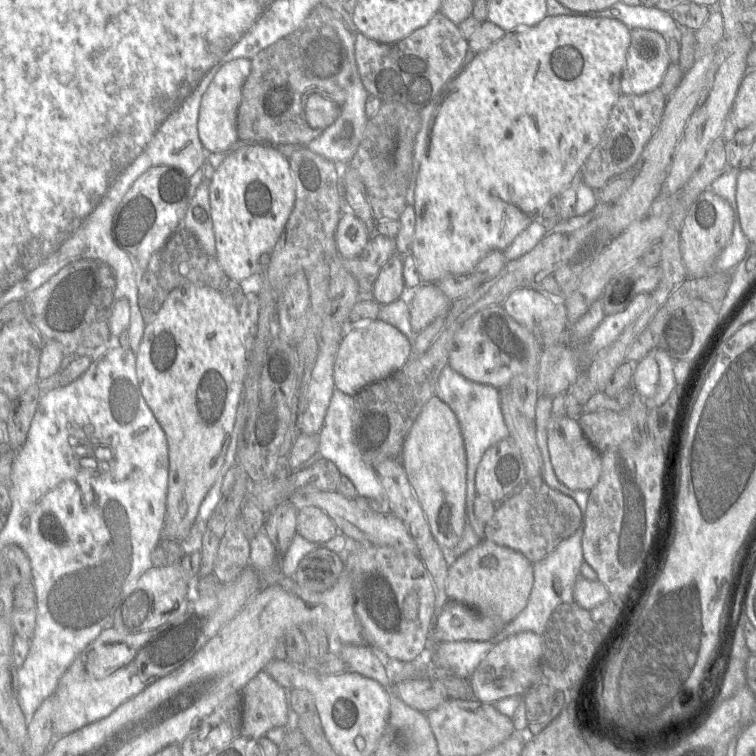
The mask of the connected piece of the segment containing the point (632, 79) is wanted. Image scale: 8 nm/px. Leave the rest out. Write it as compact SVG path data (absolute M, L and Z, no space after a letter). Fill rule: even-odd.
M631 29L631 43L621 78L621 93L643 95L659 88L670 64L664 35L649 29Z

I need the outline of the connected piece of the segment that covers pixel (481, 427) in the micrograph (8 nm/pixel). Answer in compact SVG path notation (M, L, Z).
M447 365L439 376L435 395L451 408L460 425L467 463L466 519L478 538L483 540L485 525L479 522L474 514L474 500L478 495L476 492L476 471L484 453L494 444L509 438L509 431L500 404L500 390L491 385L469 380Z

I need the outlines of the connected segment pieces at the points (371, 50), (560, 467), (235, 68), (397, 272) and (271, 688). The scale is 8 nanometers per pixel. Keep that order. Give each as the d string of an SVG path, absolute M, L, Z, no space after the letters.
M437 12L424 27L397 43L380 43L362 33L355 41L355 58L361 81L370 95L382 102L398 102L421 111L435 102L441 88L461 67L469 50L468 40L441 12Z
M551 416L547 431L551 464L558 480L572 490L591 491L598 483L602 470L601 453L584 435L577 419Z
M233 59L216 73L203 94L198 116L198 135L207 152L225 152L238 141L237 111L241 102L242 86L250 70L251 59Z
M395 253L382 267L373 287L373 299L380 305L406 297L403 256Z
M265 670L253 677L242 690L243 724L241 735L261 738L273 728L285 727L290 720L289 692Z

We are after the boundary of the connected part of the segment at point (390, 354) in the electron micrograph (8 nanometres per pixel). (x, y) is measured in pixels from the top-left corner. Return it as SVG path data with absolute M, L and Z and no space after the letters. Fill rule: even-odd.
M363 320L352 324L352 330L346 331L338 348L334 362L335 387L345 394L355 396L372 383L383 380L401 369L411 358L412 346L409 339L396 327L380 320Z

